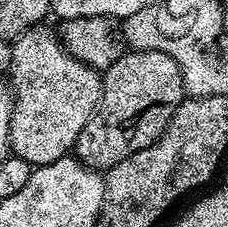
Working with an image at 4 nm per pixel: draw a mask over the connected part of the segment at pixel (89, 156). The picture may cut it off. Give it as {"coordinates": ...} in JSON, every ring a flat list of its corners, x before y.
{"coordinates":[[134,50,124,51,113,66,109,66,102,73,103,92,99,95,99,105,95,113,85,122,85,130,77,134,77,142,73,149,74,155,82,164,96,170,106,170,117,166,117,162,125,162,129,154,137,154,145,146,149,146,169,126,173,114,183,105,185,89,181,76,181,66,161,50]]}

